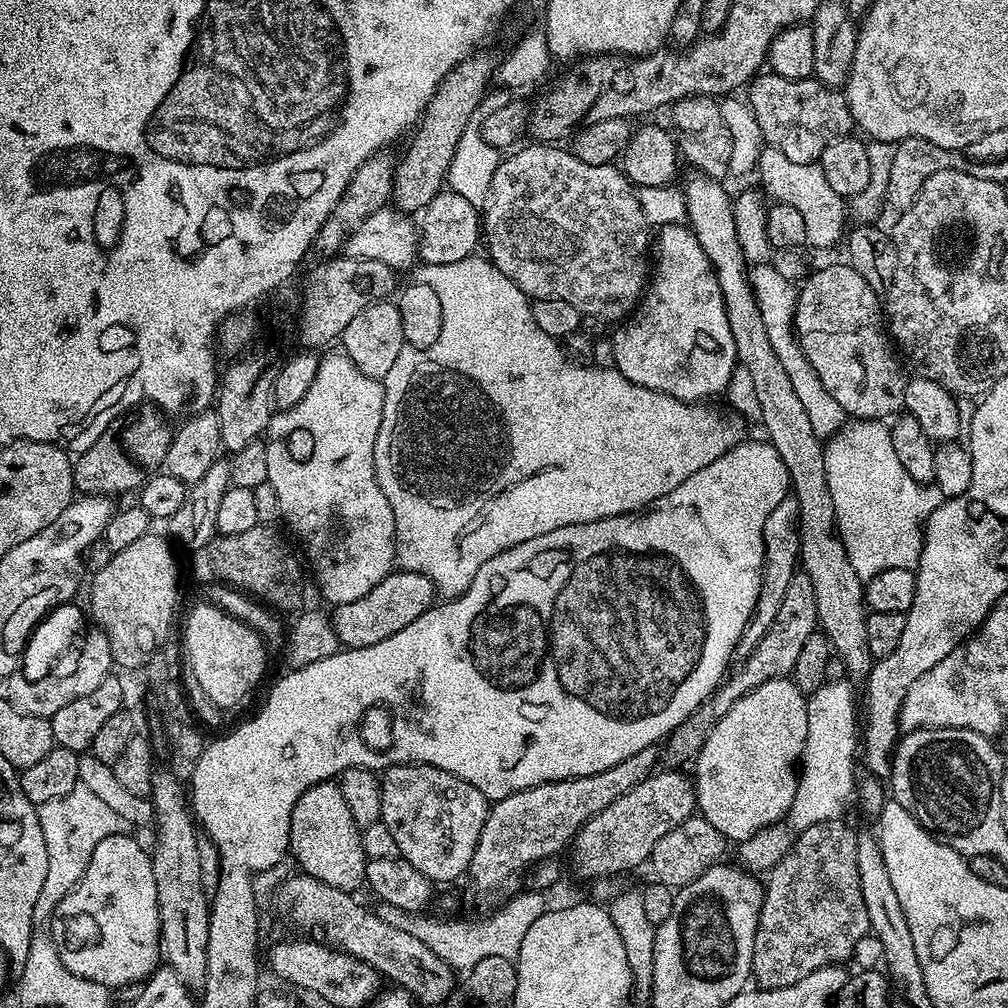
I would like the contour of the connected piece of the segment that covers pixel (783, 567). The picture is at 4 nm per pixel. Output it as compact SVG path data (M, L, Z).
M788 495L770 510L770 514L764 523L764 573L758 590L758 598L754 602L754 610L742 630L742 638L736 643L735 659L745 660L762 642L766 630L770 630L770 622L778 614L782 606L782 597L786 595L786 589L790 586L790 578L794 578L800 562L800 515L798 514L798 502L795 496Z

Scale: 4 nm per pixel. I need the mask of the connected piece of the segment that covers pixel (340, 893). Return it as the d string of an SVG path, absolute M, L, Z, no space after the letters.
M305 874L289 875L278 889L280 908L300 928L324 931L323 939L331 947L350 954L378 970L381 977L392 979L397 988L405 988L415 998L417 1005L443 1005L452 996L458 983L457 973L445 960L438 958L430 946L418 942L414 934L404 928L390 926L375 911L367 912L352 892L327 885L316 877Z

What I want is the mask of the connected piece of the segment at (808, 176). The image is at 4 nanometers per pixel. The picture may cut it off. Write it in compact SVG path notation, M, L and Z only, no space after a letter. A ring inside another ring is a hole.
M765 147L760 153L760 161L756 163L755 171L760 172L760 180L764 183L763 191L775 203L794 206L798 214L802 214L802 222L806 222L806 241L816 248L832 248L841 243L845 235L844 208L846 212L845 197L834 194L830 182L826 182L826 174L822 174L819 163L803 164L786 158L782 150Z

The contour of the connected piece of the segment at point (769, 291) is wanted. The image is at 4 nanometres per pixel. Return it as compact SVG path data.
M771 263L755 265L751 269L750 279L752 290L756 293L756 301L764 315L766 334L770 334L770 342L779 351L780 361L787 366L789 372L794 374L796 393L798 398L801 399L806 416L810 418L810 424L816 436L819 436L822 440L827 439L844 426L846 415L838 401L830 395L826 387L820 384L814 366L807 361L799 342L796 340L796 333L793 331L793 320L798 293L797 285L791 280L782 278L782 274L778 274L778 270L774 270Z

